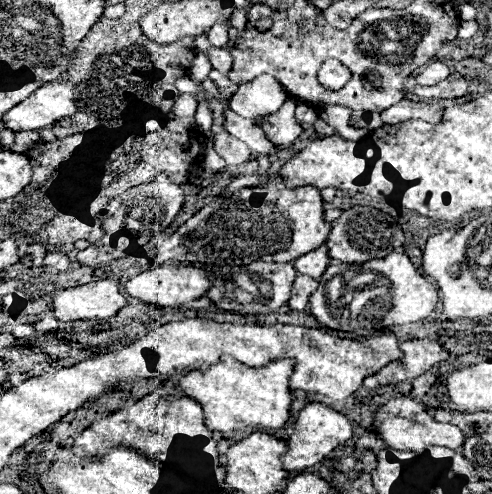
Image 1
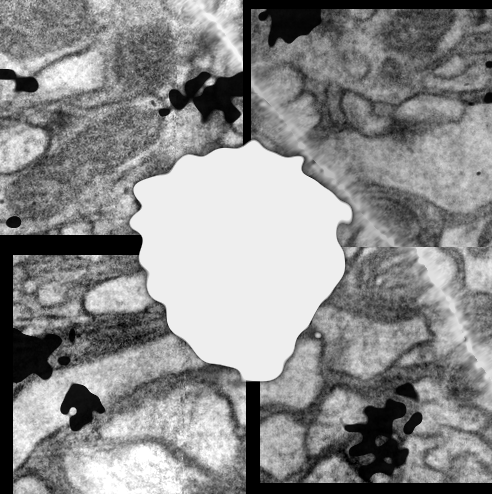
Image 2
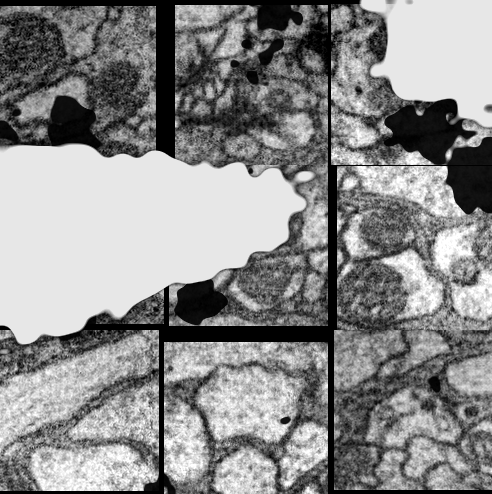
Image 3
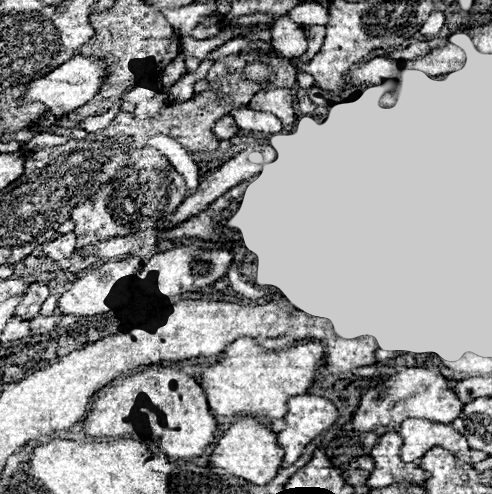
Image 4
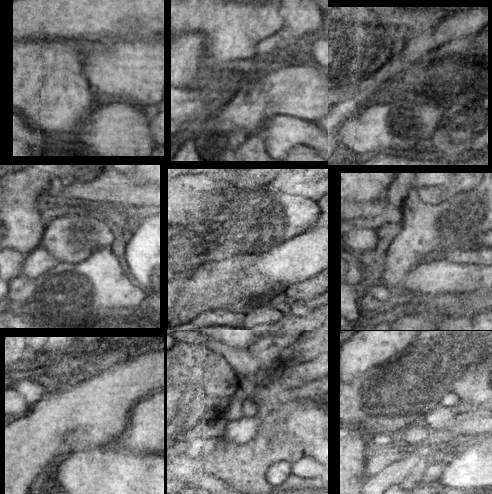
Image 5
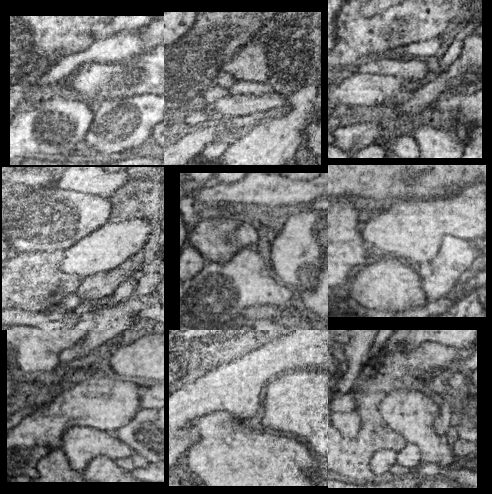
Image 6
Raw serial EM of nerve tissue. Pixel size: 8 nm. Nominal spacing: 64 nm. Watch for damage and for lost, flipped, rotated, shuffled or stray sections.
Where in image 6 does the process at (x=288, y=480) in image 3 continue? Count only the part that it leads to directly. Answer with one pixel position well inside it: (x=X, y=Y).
(x=456, y=255)

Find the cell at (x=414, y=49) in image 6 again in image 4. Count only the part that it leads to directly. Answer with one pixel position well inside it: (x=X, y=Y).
(x=436, y=21)

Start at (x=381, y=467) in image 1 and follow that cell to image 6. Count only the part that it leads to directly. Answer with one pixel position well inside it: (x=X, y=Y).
(x=55, y=475)

